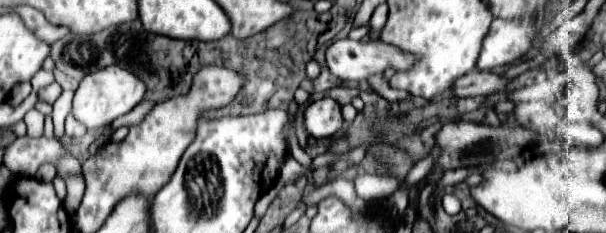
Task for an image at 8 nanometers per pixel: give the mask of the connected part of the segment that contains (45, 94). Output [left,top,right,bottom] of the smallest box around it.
[38,81,62,103]

